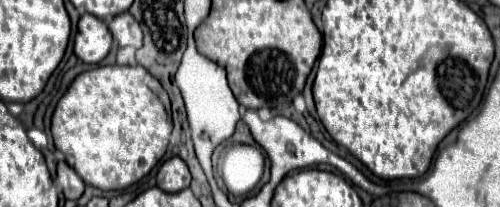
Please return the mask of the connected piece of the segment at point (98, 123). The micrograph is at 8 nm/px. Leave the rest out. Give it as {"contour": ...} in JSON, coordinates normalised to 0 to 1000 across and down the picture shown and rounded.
{"contour":[[[204,314],[160,353],[116,488],[100,604],[108,710],[128,739],[132,787],[164,855],[172,894],[196,903],[204,923],[252,913],[296,845],[304,807],[328,758],[344,643],[344,585],[316,459],[292,411],[288,353],[296,353],[288,324]]]}

